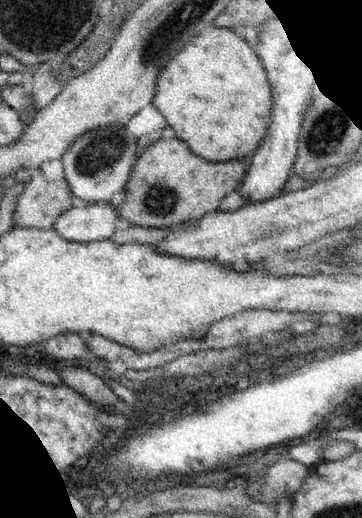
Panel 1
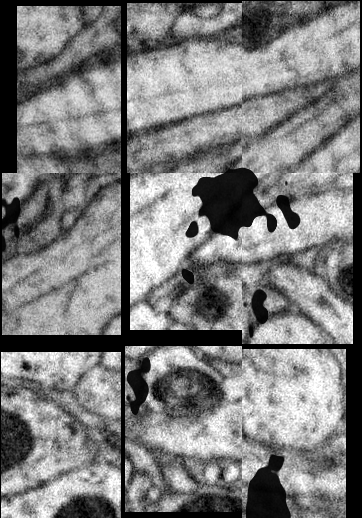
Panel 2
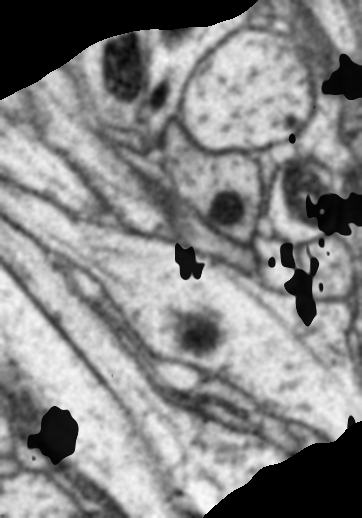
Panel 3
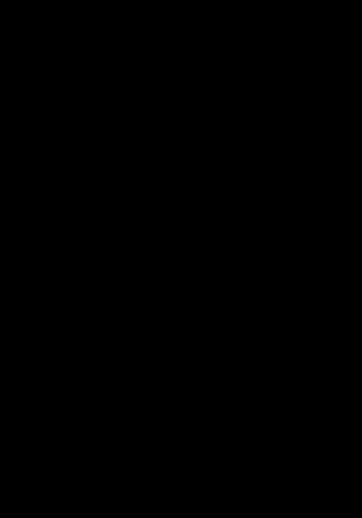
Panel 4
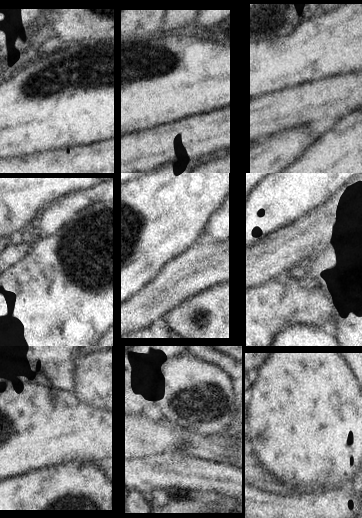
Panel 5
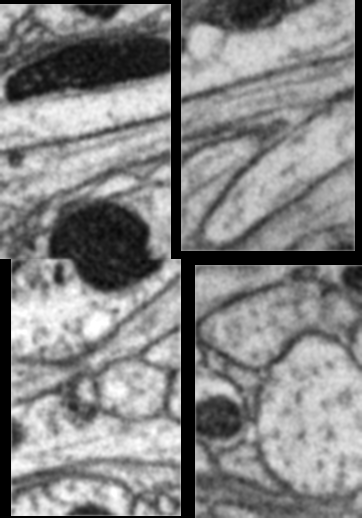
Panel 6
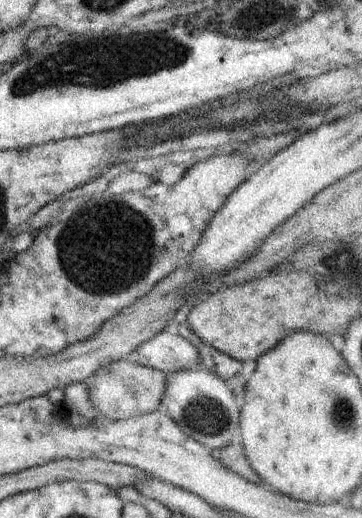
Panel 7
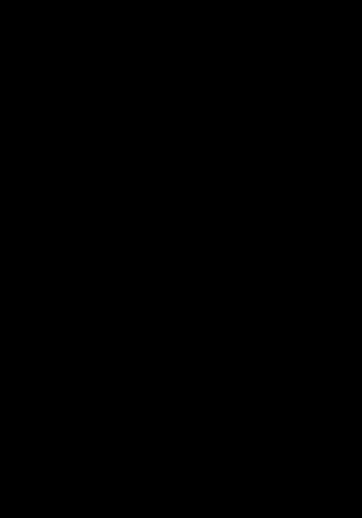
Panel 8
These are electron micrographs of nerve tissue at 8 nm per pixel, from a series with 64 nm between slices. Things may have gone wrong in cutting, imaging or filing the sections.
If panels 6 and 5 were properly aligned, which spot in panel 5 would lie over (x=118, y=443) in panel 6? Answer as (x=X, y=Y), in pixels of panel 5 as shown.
(x=98, y=436)

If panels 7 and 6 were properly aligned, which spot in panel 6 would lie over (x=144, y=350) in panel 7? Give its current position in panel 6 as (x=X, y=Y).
(x=155, y=348)

